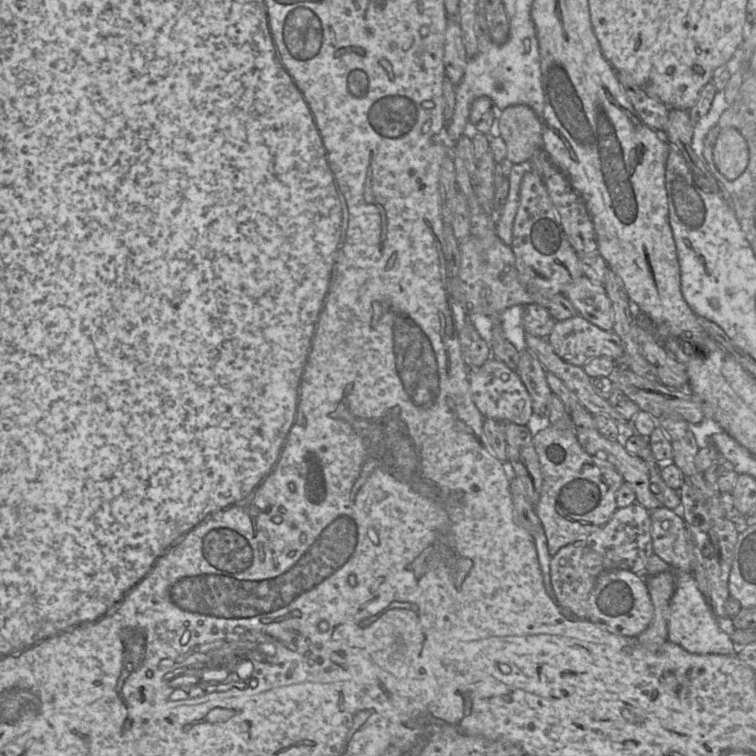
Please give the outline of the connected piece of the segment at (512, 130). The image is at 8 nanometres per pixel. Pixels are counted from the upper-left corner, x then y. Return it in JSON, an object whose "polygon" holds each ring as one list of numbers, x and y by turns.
{"polygon":[[517,104,498,112,497,123,500,137,507,146,507,161,510,164,528,164,533,154,543,146,543,122,527,105]]}

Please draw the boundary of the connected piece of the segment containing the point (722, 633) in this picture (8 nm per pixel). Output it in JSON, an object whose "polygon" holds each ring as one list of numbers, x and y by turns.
{"polygon":[[653,554,649,559,645,572,640,575,647,578,669,570,674,572,676,588,668,610,668,640,693,654,737,654,739,648,731,640,729,628,720,622,720,619,714,614,708,600,701,593,692,572,673,569,660,557]]}

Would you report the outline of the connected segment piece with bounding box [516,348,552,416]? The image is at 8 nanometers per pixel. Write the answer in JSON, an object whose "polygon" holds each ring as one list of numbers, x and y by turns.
{"polygon":[[528,348,520,351,516,373,532,398,533,413,545,416,552,391,547,383,546,370]]}

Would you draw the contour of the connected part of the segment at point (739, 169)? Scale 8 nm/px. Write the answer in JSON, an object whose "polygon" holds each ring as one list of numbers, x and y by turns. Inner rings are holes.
{"polygon":[[733,127,723,129,713,148,717,170,728,180,737,179,749,163,749,147,743,135]]}

